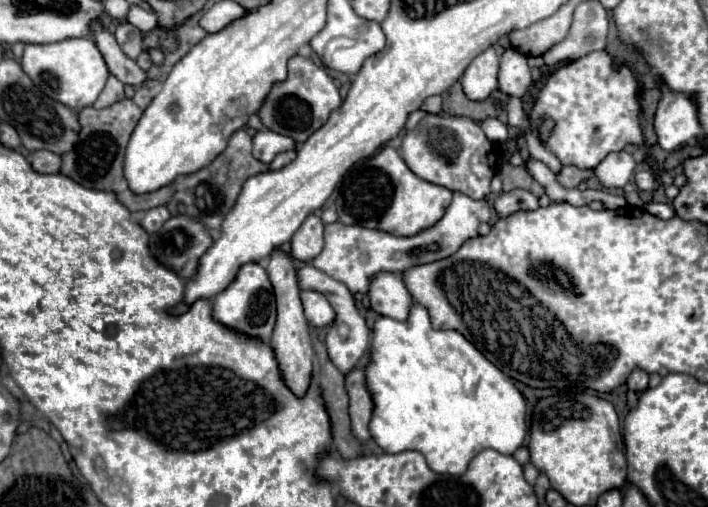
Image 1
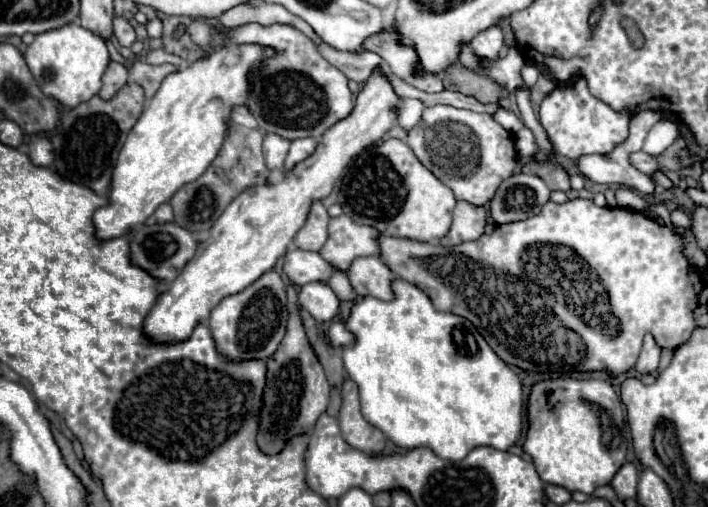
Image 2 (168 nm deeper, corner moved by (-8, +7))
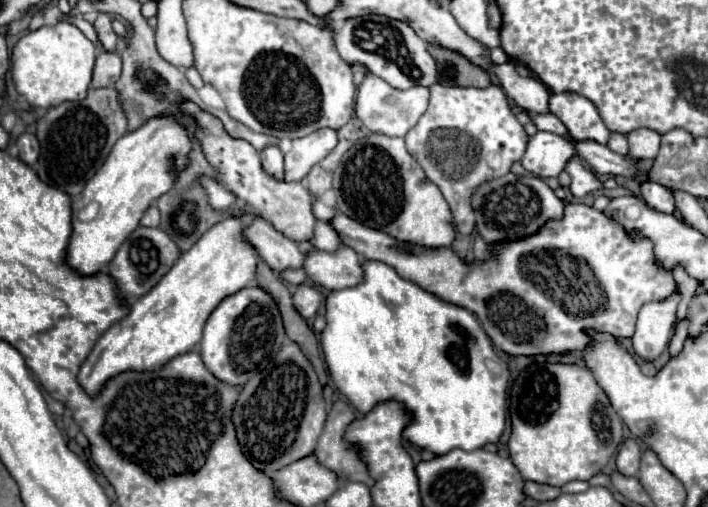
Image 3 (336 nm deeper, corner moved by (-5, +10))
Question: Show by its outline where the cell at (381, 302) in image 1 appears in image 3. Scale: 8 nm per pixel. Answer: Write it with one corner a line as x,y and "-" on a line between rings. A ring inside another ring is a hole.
341,246
339,252
329,254
329,252
319,252
313,250
307,254
305,260
305,272
309,274
309,278
317,284
317,286
325,286
327,290
343,290
343,288
353,288
357,284
361,284
365,280
365,272
363,272
363,258
349,246

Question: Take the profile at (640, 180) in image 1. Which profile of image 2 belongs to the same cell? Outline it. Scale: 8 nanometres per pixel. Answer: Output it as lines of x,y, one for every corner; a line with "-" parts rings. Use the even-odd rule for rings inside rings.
644,151
632,153
632,155
630,155
630,163
632,163
638,171
642,171
642,173
646,173
646,175
652,175
652,173
658,169
656,159
654,159
652,155
644,153

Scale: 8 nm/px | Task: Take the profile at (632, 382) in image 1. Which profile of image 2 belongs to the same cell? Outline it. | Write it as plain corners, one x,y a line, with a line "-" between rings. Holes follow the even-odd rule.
646,335
644,337
644,345
642,345
642,351
640,351
640,357
636,361
636,369
638,373
656,373
658,369
658,361
660,361
660,353
662,349
658,347
658,343
654,341
652,335

